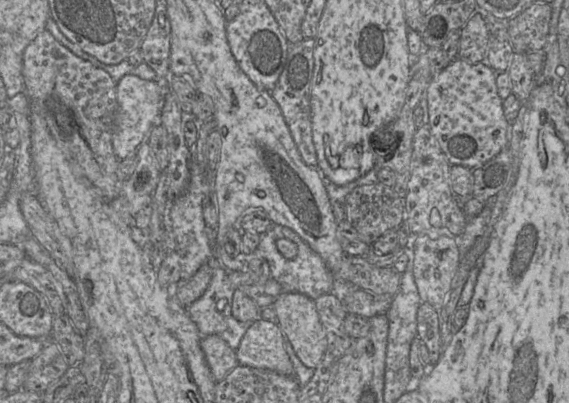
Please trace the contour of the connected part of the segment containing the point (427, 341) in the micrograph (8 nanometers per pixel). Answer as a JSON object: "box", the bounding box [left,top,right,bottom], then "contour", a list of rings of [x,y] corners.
{"box":[417,302,442,366],"contour":[[[423,302],[417,311],[417,336],[429,352],[430,366],[436,365],[442,353],[438,311]]]}

